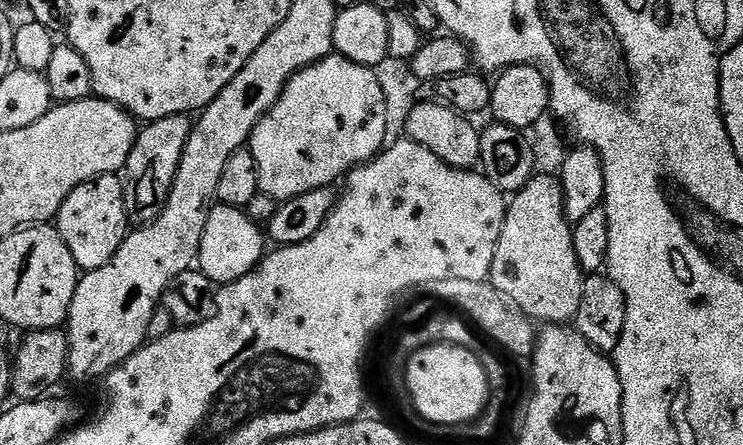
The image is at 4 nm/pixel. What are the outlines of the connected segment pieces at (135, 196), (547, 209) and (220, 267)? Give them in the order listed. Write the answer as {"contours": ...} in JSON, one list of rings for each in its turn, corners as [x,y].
{"contours":[[[[167,116],[145,123],[137,131],[130,158],[126,158],[122,169],[124,205],[129,225],[149,224],[164,209],[164,203],[178,174],[178,166],[182,162],[182,150],[192,133],[192,125],[193,121],[188,116]]],[[[533,175],[522,191],[507,201],[502,226],[502,238],[498,238],[498,250],[494,250],[494,266],[490,283],[500,291],[501,296],[529,320],[541,325],[567,325],[575,321],[578,306],[582,306],[582,286],[586,273],[580,269],[572,245],[572,225],[564,213],[564,195],[559,179],[555,175]]],[[[219,202],[215,203],[207,216],[206,227],[202,232],[202,241],[196,263],[197,269],[206,274],[213,285],[223,286],[229,284],[237,281],[238,278],[244,277],[261,262],[266,254],[264,244],[266,245],[266,236],[263,229],[253,223],[243,209],[226,206]]]]}

